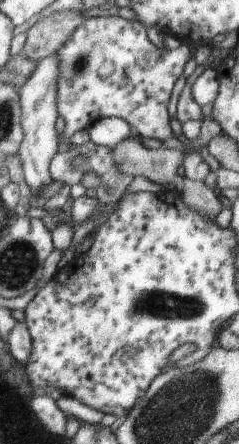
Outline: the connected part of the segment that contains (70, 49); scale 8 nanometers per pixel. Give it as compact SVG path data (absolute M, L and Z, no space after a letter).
M120 16L91 17L58 50L58 114L65 120L59 145L100 118L121 117L139 137L157 138L170 149L182 148L169 126L167 106L173 85L195 51L185 42L176 49L159 48L149 41L147 31L143 23Z

